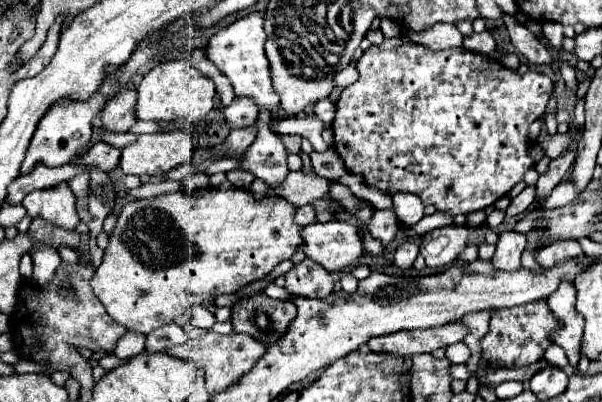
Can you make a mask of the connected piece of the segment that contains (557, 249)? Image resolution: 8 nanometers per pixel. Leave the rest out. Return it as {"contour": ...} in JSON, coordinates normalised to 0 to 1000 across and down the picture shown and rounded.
{"contour":[[[920,600],[890,629],[890,644],[897,644],[897,659],[907,669],[914,669],[914,664],[920,664],[940,644],[967,649],[970,639],[973,634],[970,634],[960,600]]]}

